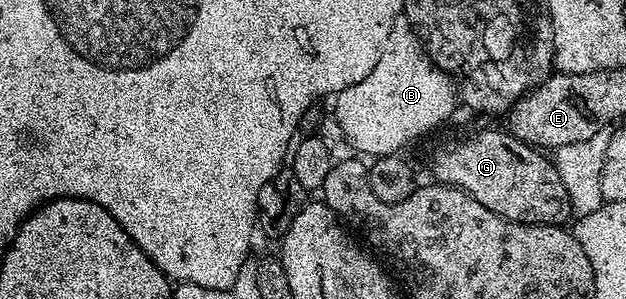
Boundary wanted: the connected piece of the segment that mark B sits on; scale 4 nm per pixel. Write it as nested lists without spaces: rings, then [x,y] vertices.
[[[398,19],[392,26],[392,34],[388,34],[388,42],[380,54],[380,62],[372,69],[372,74],[364,78],[364,82],[356,82],[356,86],[348,86],[333,97],[334,116],[338,119],[338,128],[342,136],[363,157],[377,158],[401,153],[405,144],[413,142],[417,136],[438,128],[454,112],[456,105],[456,88],[446,73],[430,61],[422,41],[418,39],[413,28],[405,19]]]

